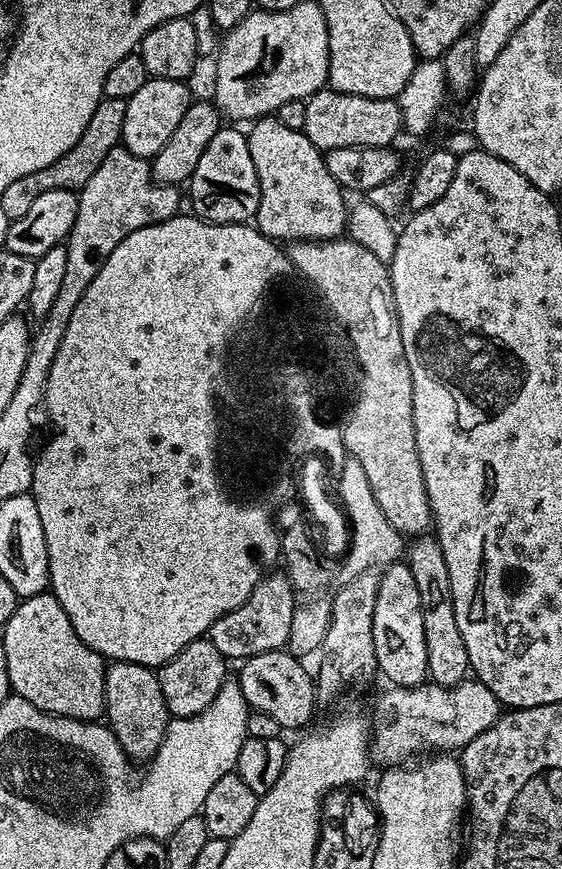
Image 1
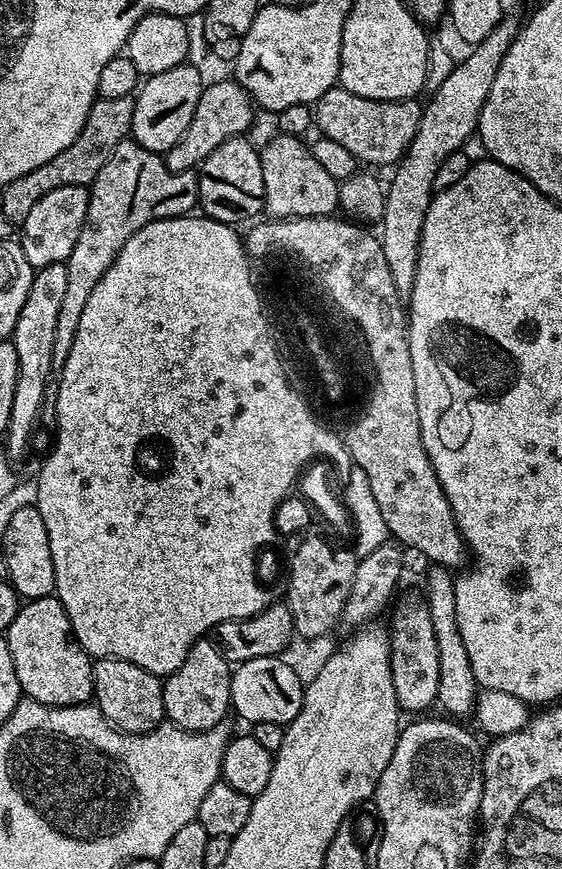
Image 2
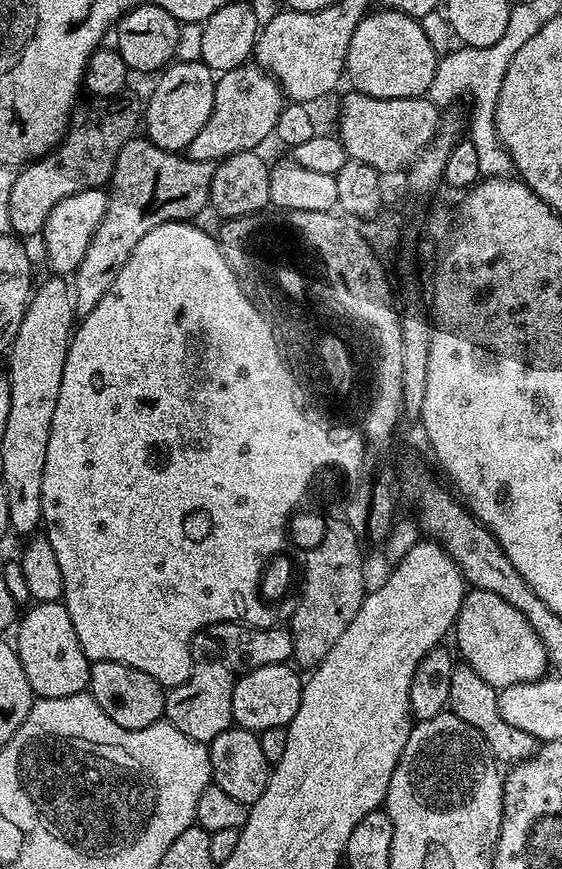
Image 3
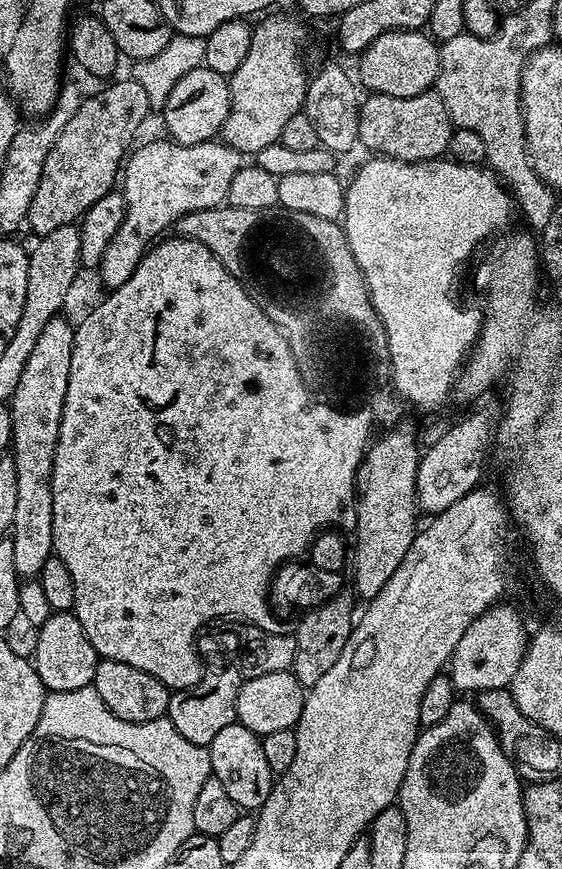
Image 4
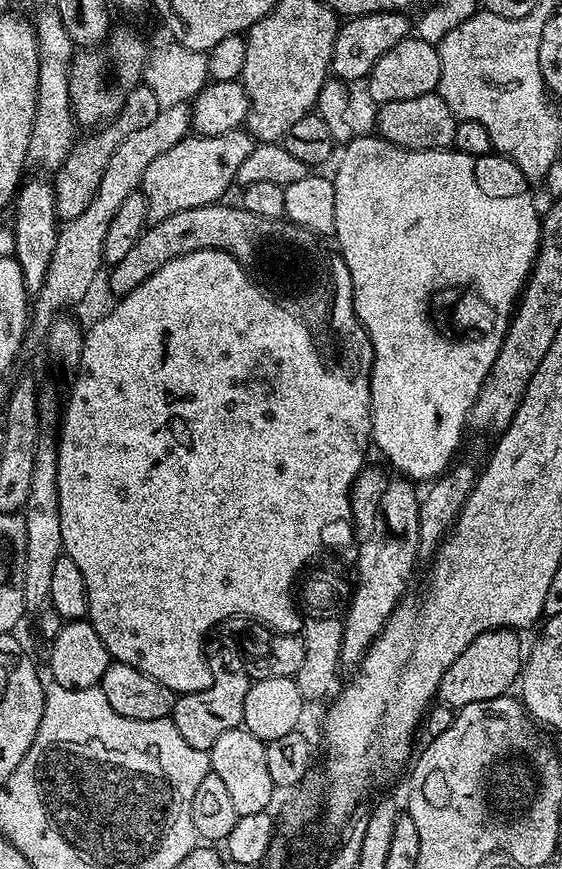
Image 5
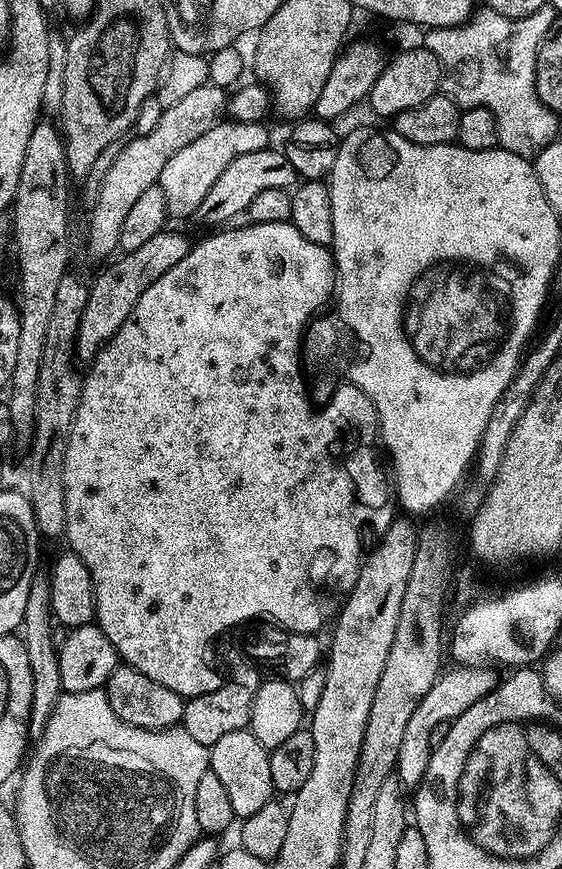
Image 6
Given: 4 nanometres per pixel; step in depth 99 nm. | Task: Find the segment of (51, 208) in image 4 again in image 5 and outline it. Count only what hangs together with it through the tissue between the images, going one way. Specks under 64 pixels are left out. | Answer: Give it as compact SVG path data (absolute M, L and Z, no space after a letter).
M146 86L136 88L126 98L122 110L107 124L89 131L88 136L77 139L72 145L71 154L66 157L54 172L54 187L56 190L56 215L61 221L67 222L78 218L86 206L98 194L98 182L102 182L102 174L106 170L106 162L110 162L110 154L114 154L116 147L134 130L142 130L142 126L154 122L158 118L160 107L158 98L154 98L154 90Z

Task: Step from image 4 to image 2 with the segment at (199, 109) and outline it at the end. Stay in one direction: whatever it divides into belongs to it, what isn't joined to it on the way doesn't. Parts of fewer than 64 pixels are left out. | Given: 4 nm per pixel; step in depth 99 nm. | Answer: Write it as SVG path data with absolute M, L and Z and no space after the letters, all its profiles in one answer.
M185 62L174 66L174 70L149 76L139 85L134 96L136 105L131 139L146 150L163 154L174 146L174 142L178 142L178 138L182 138L182 134L186 134L186 126L190 126L190 118L194 118L194 106L198 106L198 98L206 83L199 70L195 63Z

